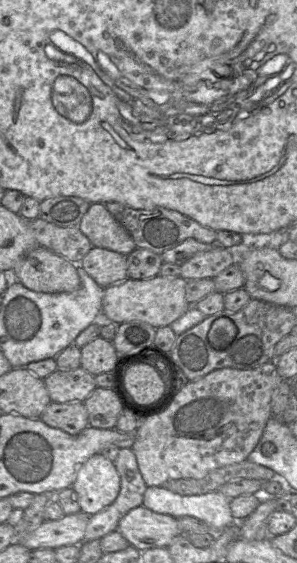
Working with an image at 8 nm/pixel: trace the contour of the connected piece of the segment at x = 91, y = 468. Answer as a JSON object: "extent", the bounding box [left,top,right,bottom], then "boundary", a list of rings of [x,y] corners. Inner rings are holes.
{"extent":[72,453,120,516],"boundary":[[[97,453],[91,456],[77,471],[72,484],[81,512],[93,516],[111,505],[120,492],[120,477],[113,462]]]}

